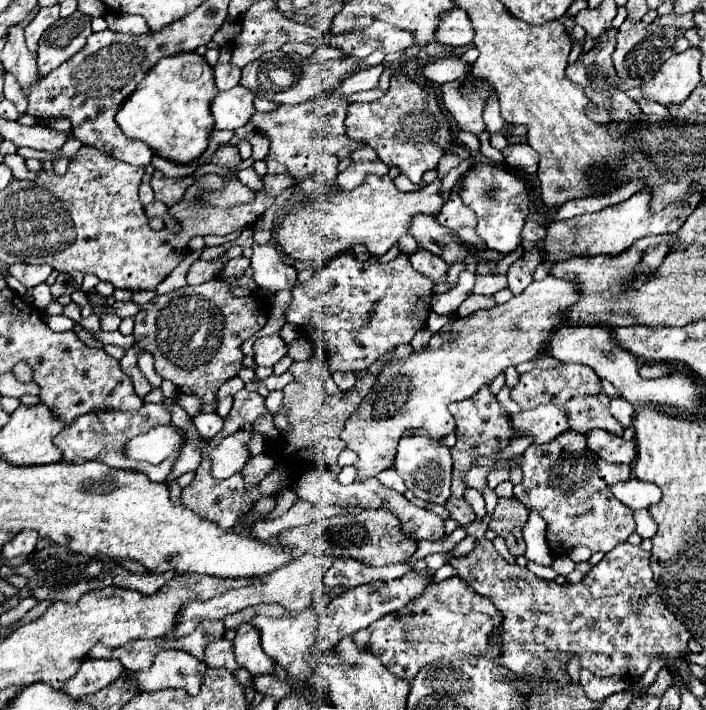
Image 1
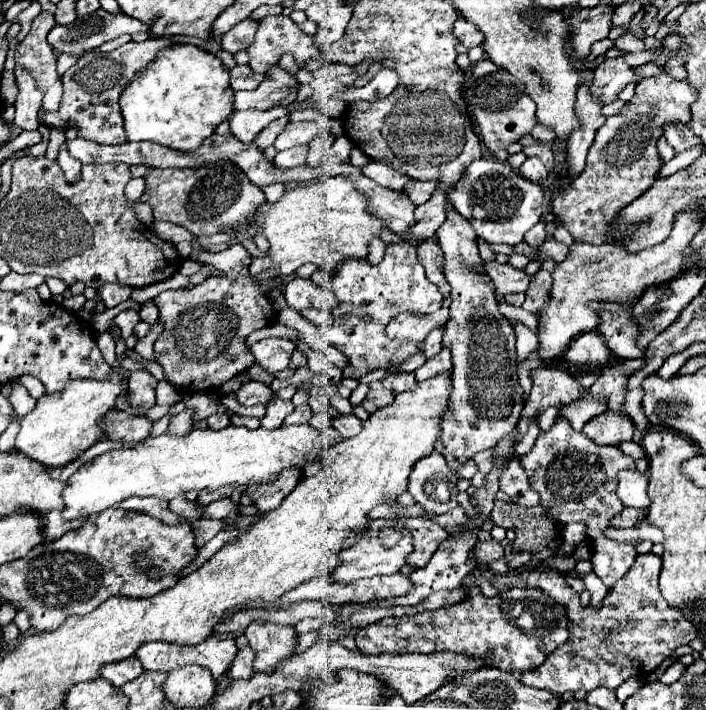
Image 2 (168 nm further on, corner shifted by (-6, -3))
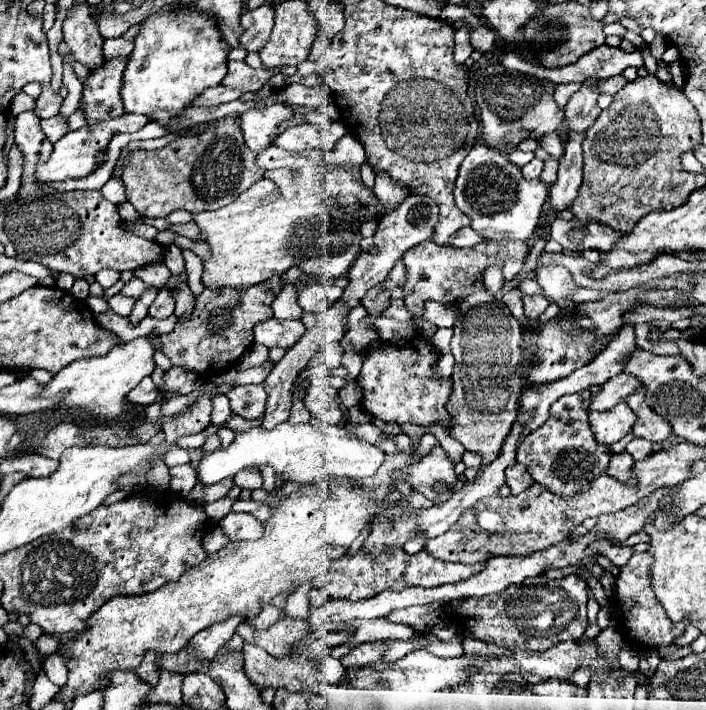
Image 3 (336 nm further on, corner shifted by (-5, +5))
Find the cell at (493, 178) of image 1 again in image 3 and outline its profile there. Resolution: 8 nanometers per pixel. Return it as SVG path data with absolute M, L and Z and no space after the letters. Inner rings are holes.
M475 144L461 162L455 186L455 204L465 216L469 216L471 228L483 238L497 240L507 236L513 240L527 240L539 224L547 192L549 186L541 180L525 180L521 168L509 162L505 152L495 152L495 148Z

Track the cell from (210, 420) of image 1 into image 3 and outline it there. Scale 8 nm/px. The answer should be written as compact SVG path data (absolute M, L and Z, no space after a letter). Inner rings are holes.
M217 394L213 398L213 412L211 412L211 424L217 424L217 426L223 426L229 422L229 418L233 416L231 412L231 406L229 406L229 400L227 396L223 394Z

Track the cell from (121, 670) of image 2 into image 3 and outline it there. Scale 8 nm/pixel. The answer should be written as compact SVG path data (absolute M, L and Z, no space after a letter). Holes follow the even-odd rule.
M149 650L149 652L143 656L143 662L135 668L135 674L137 674L143 682L147 682L147 684L155 684L155 680L157 680L157 670L159 670L159 666L155 664L155 652Z

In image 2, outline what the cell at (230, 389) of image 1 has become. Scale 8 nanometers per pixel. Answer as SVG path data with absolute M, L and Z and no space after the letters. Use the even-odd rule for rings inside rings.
M246 382L238 390L240 406L254 406L254 404L268 404L272 398L272 390L262 382Z

